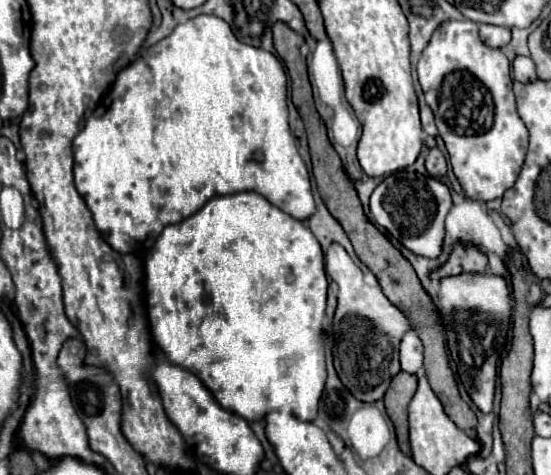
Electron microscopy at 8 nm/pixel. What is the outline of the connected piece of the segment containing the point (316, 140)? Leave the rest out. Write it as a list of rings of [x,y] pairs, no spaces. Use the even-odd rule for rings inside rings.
[[[285,23],[273,25],[273,47],[275,47],[277,55],[285,61],[285,65],[289,69],[289,77],[291,77],[291,83],[293,83],[291,85],[291,99],[293,99],[293,105],[297,107],[297,111],[299,111],[303,123],[305,123],[307,141],[309,141],[309,153],[311,153],[311,163],[313,163],[313,177],[315,177],[315,183],[317,183],[317,191],[319,191],[321,199],[325,201],[329,213],[341,223],[343,231],[351,239],[353,249],[355,249],[357,257],[361,259],[361,263],[365,263],[371,269],[371,273],[377,277],[377,281],[379,281],[385,297],[399,311],[403,311],[403,315],[409,319],[411,327],[419,333],[419,339],[423,341],[423,347],[425,347],[425,373],[427,373],[427,379],[429,379],[431,389],[435,391],[435,395],[443,403],[445,413],[449,415],[449,419],[459,429],[473,431],[475,429],[475,423],[477,423],[477,417],[469,409],[469,405],[461,399],[459,389],[457,389],[457,383],[453,379],[453,373],[451,373],[451,367],[449,367],[449,361],[447,361],[447,353],[445,353],[445,341],[443,341],[443,335],[441,335],[439,313],[437,313],[431,297],[421,287],[421,283],[419,283],[419,279],[417,279],[411,263],[365,217],[363,207],[361,207],[361,201],[359,201],[359,197],[355,193],[355,187],[349,181],[349,177],[345,175],[343,165],[341,165],[341,159],[339,159],[337,151],[333,149],[331,141],[327,139],[325,125],[323,125],[323,121],[321,121],[321,117],[319,117],[319,113],[315,109],[315,103],[313,103],[311,85],[309,85],[309,77],[307,77],[307,63],[305,63],[305,59],[299,53],[299,49],[301,49],[303,43],[305,43],[305,39],[299,33],[295,33],[293,29],[289,29]]]

